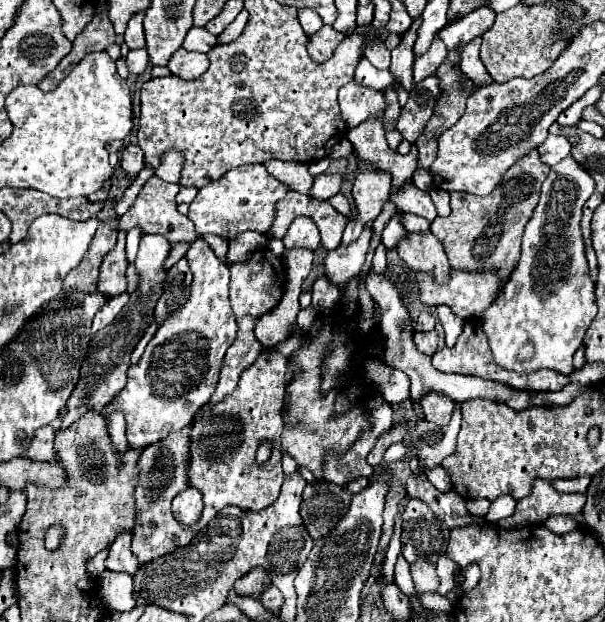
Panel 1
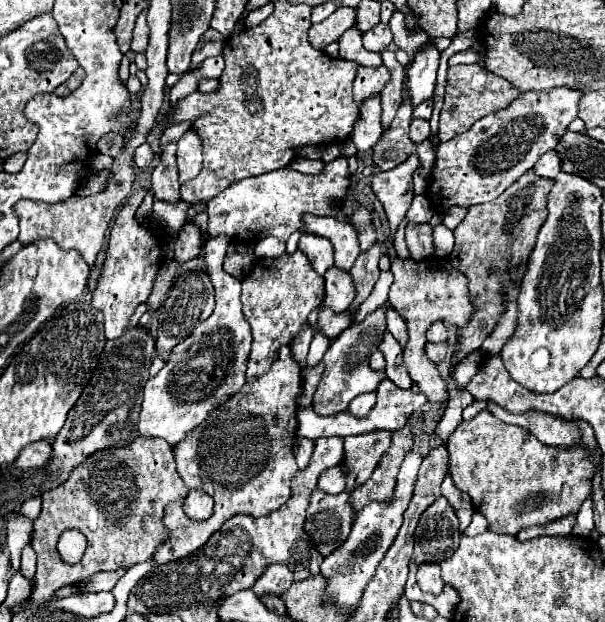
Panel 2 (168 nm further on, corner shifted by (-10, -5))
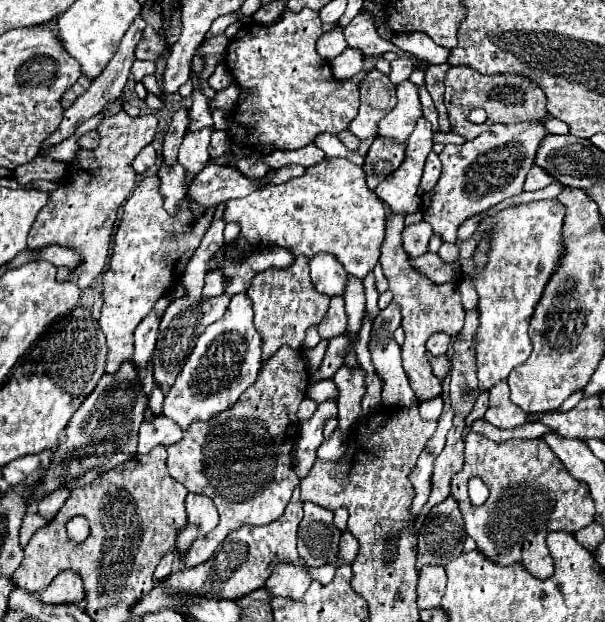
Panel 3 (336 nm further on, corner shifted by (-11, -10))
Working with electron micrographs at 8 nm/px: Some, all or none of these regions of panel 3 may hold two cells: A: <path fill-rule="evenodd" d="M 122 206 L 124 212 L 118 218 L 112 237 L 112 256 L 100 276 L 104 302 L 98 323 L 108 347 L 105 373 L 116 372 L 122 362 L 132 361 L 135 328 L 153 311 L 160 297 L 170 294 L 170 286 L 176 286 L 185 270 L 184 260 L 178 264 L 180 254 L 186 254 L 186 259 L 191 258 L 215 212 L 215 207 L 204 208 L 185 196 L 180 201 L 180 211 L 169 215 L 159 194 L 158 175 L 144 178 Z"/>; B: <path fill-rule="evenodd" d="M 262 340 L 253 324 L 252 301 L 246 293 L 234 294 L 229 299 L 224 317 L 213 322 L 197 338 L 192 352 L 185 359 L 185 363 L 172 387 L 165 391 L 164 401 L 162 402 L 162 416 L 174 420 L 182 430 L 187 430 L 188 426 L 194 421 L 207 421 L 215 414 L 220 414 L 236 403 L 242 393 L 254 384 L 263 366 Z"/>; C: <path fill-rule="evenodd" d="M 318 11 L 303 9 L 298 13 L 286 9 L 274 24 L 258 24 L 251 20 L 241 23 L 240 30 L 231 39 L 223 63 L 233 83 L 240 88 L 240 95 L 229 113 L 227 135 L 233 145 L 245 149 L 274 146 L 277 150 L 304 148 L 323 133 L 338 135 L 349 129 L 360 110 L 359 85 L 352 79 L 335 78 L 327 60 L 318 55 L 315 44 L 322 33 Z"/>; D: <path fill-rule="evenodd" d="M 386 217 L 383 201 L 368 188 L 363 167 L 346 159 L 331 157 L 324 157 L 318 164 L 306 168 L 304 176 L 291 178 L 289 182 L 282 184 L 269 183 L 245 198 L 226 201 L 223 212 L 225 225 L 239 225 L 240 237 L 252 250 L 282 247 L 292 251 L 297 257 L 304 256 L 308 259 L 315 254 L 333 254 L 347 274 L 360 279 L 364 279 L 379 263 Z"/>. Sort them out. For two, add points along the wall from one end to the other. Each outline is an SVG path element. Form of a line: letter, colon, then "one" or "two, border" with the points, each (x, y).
A: one
B: one
C: one
D: one

